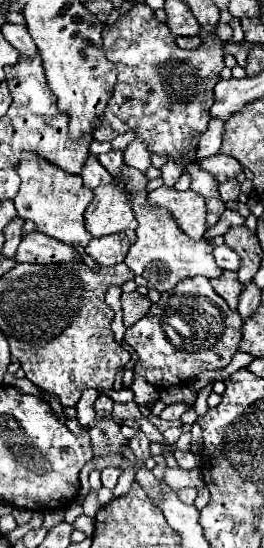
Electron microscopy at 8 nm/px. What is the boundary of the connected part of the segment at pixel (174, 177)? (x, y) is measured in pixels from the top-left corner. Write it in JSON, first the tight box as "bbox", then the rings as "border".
{"bbox":[161,158,185,186],"border":[[[169,158],[167,164],[161,168],[161,172],[163,172],[165,186],[173,186],[173,184],[181,178],[181,174],[185,174],[185,170],[181,170],[181,166],[175,166],[175,162],[173,162],[171,158]]]}

